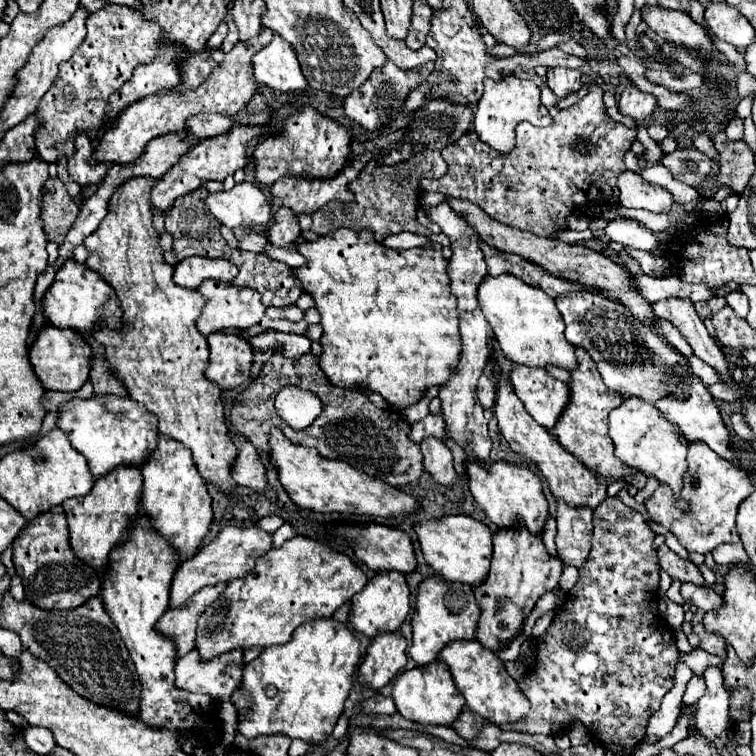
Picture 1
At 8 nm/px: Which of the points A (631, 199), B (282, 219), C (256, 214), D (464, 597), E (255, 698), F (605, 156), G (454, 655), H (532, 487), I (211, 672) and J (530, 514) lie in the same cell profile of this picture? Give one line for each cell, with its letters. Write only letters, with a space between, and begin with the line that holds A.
A
B
C
D
E
F
G
H J
I

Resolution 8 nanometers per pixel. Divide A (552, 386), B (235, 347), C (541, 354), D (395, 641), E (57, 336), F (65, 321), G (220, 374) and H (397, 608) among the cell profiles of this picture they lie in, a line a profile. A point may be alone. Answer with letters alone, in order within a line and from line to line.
A
B G
C
D
E
F
H

